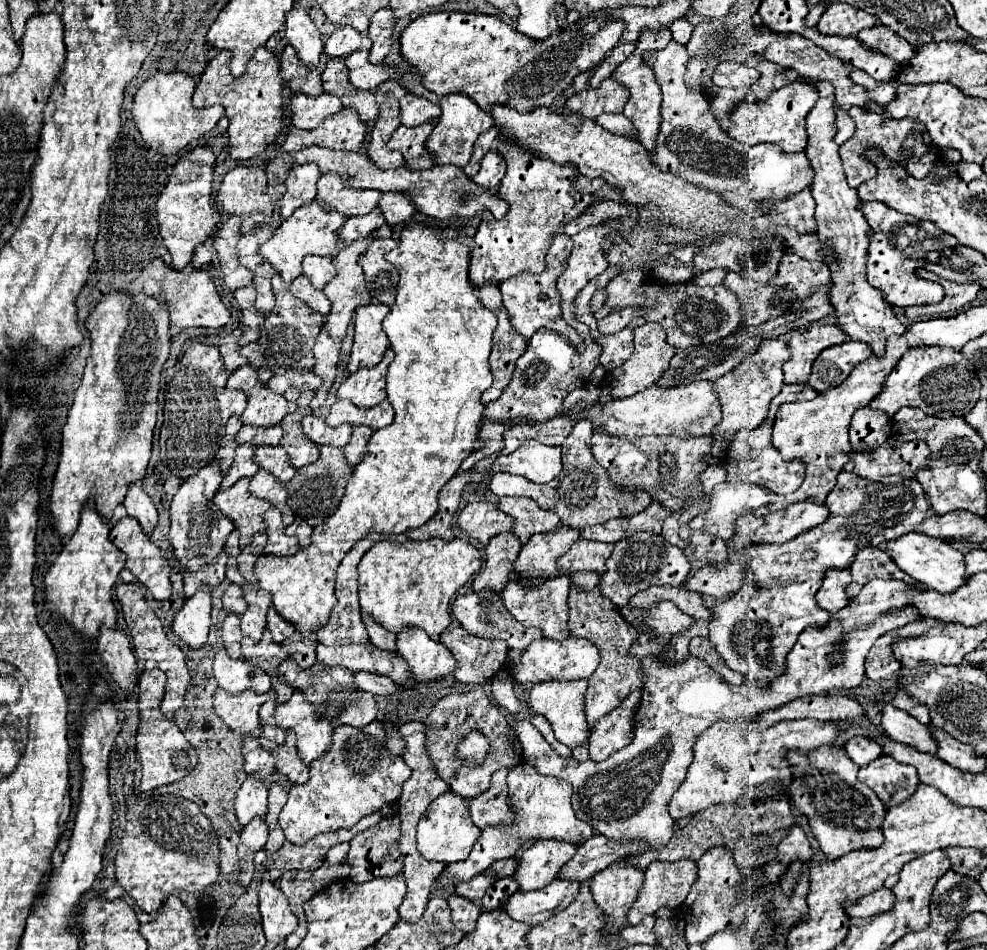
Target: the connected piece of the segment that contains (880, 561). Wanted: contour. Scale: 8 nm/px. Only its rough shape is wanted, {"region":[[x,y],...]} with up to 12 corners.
{"region":[[878,547],[860,549],[850,565],[852,583],[846,597],[852,599],[868,581],[900,579],[920,585],[902,573]]}

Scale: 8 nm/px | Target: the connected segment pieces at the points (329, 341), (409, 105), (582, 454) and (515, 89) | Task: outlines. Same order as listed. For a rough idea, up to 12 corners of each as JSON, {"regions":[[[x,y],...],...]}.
{"regions":[[[322,327],[316,345],[314,371],[322,377],[310,407],[326,401],[336,379],[340,343]],[[408,93],[400,101],[400,123],[414,127],[440,117],[440,105]],[[590,421],[562,443],[544,485],[492,475],[494,497],[524,495],[584,529],[648,507],[650,493],[612,485],[592,451]],[[428,13],[400,51],[438,97],[527,113],[598,67],[626,23],[534,41],[496,15]]]}

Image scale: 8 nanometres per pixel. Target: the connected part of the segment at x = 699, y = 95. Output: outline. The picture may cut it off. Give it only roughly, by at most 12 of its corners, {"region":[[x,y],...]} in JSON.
{"region":[[646,51],[662,89],[650,153],[660,169],[730,205],[810,185],[806,153],[730,139],[688,51]]}

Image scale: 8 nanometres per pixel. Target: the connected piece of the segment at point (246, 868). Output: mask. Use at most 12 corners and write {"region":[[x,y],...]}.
{"region":[[254,817],[238,843],[240,881],[250,885],[254,853],[268,839],[264,817]]}

